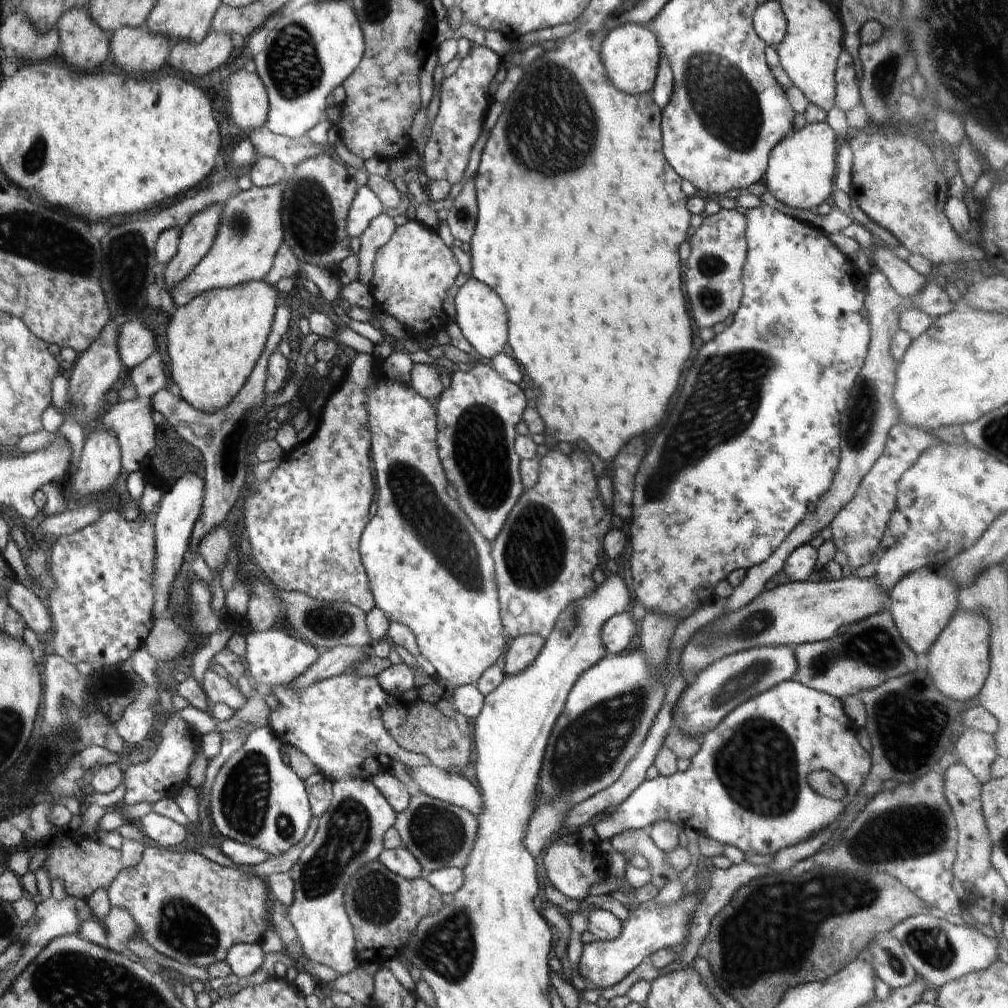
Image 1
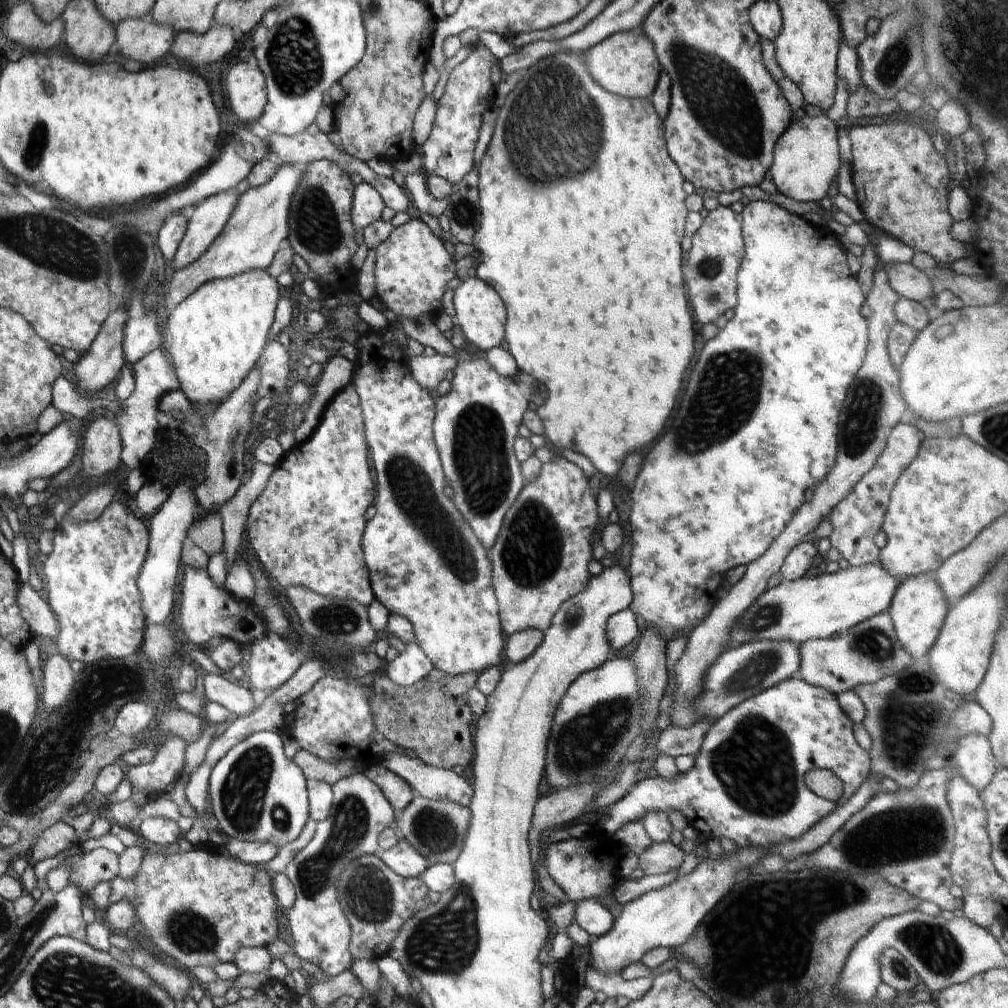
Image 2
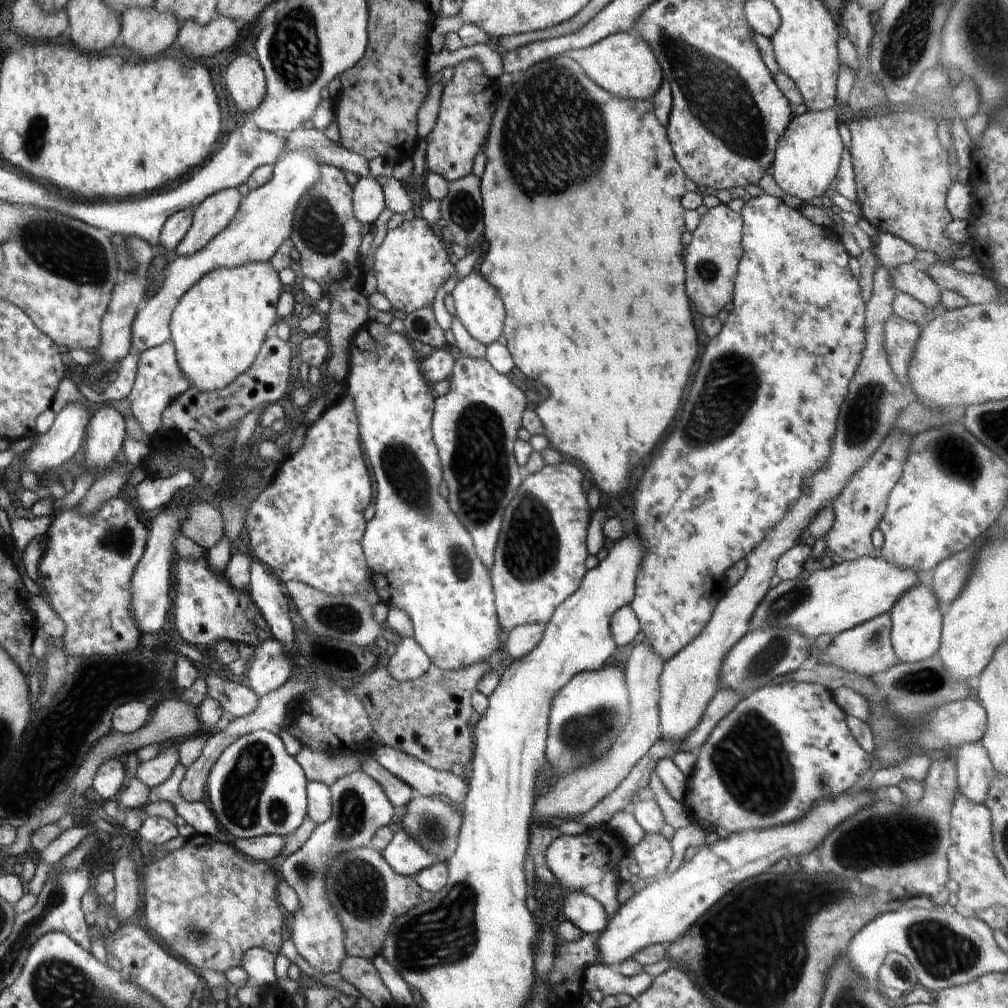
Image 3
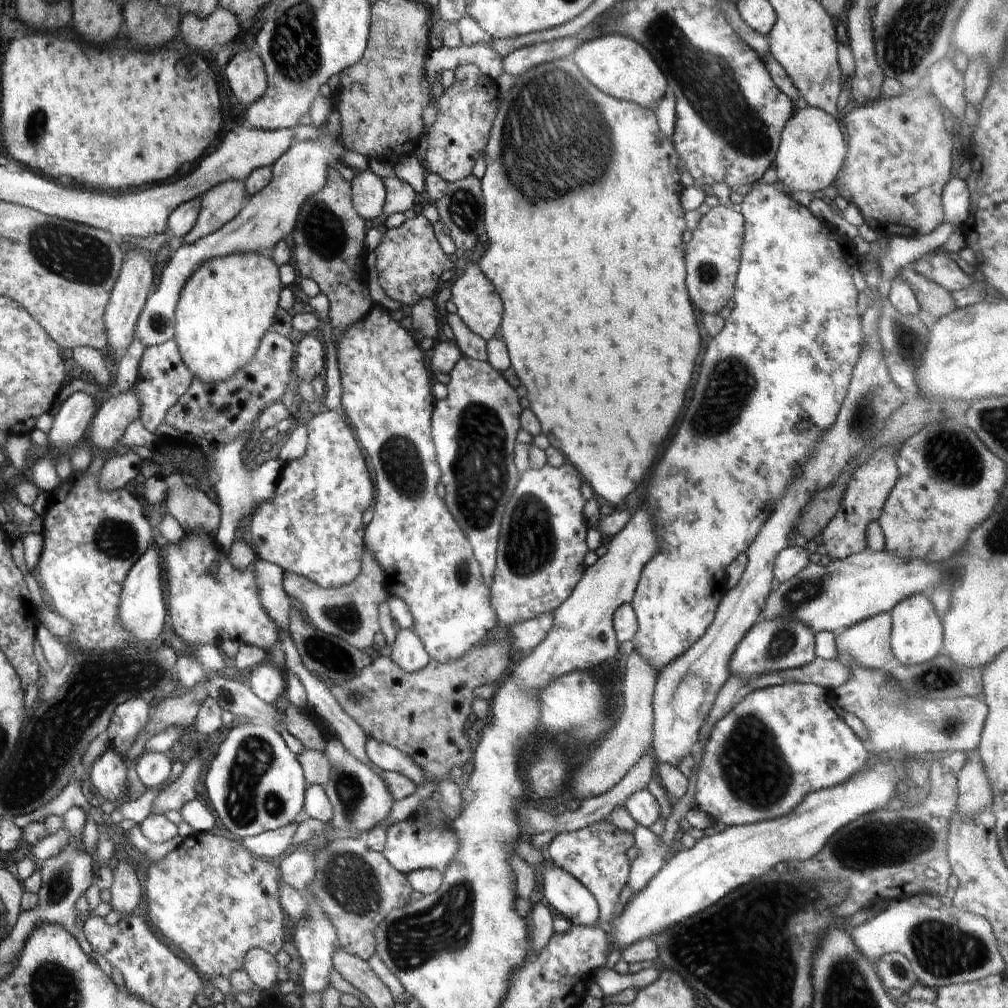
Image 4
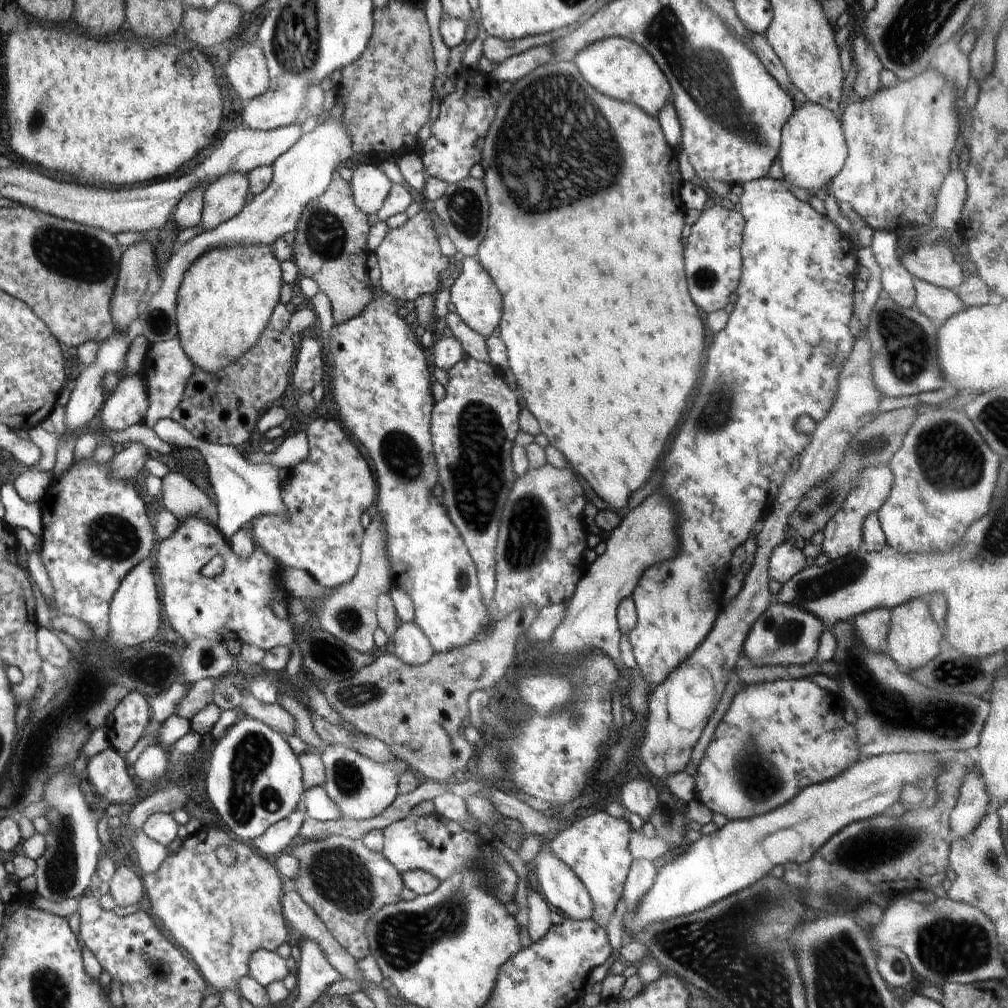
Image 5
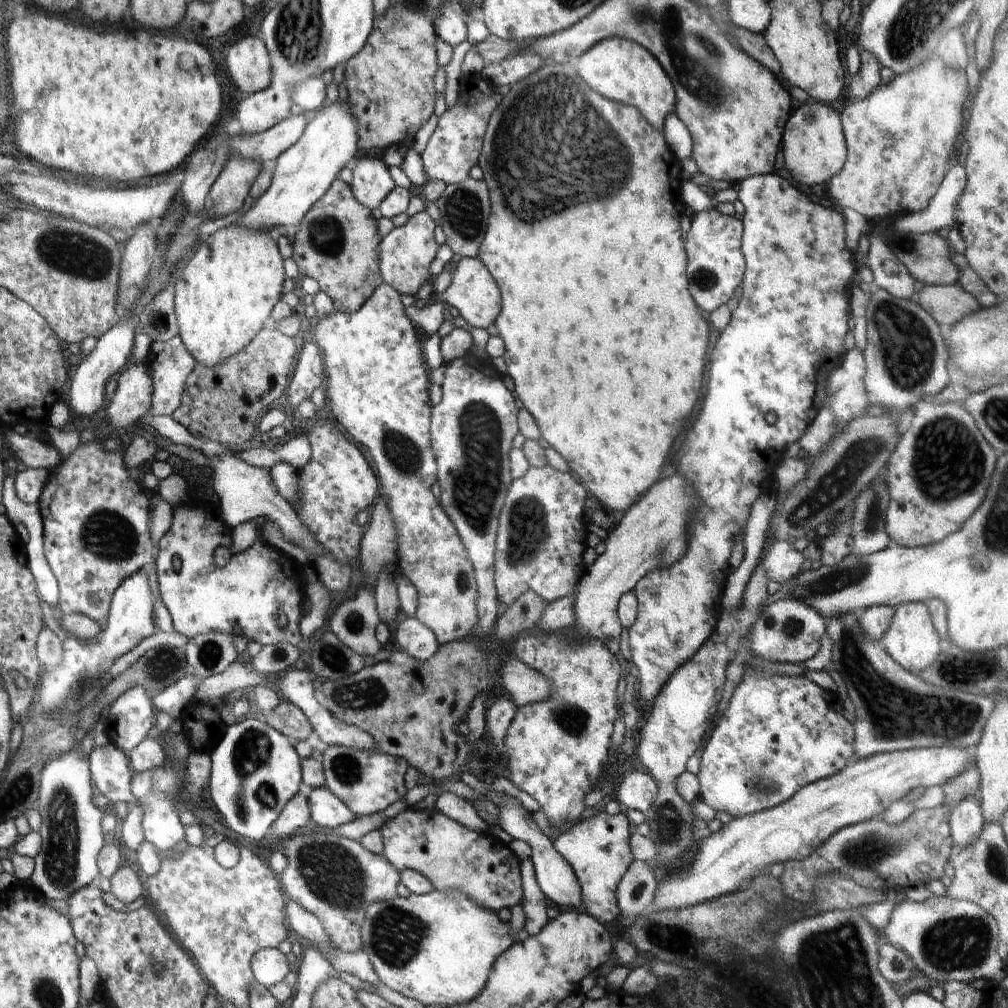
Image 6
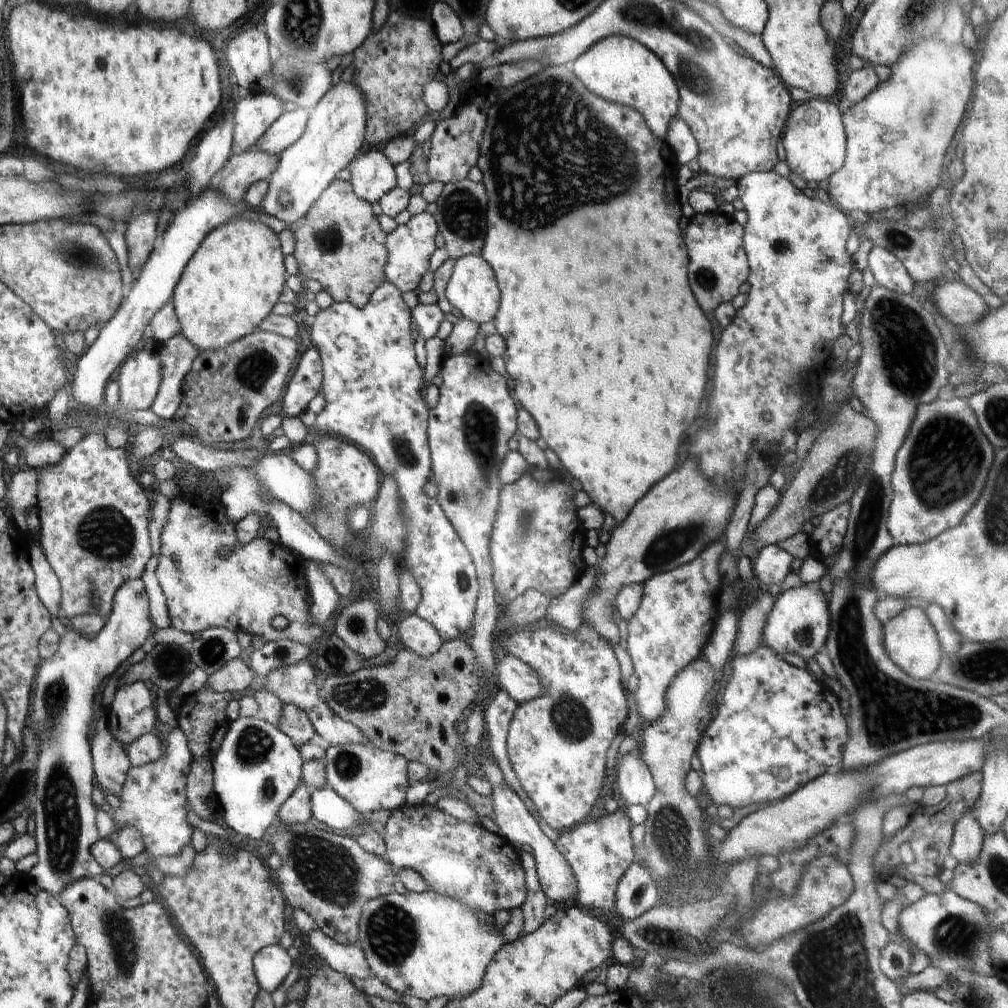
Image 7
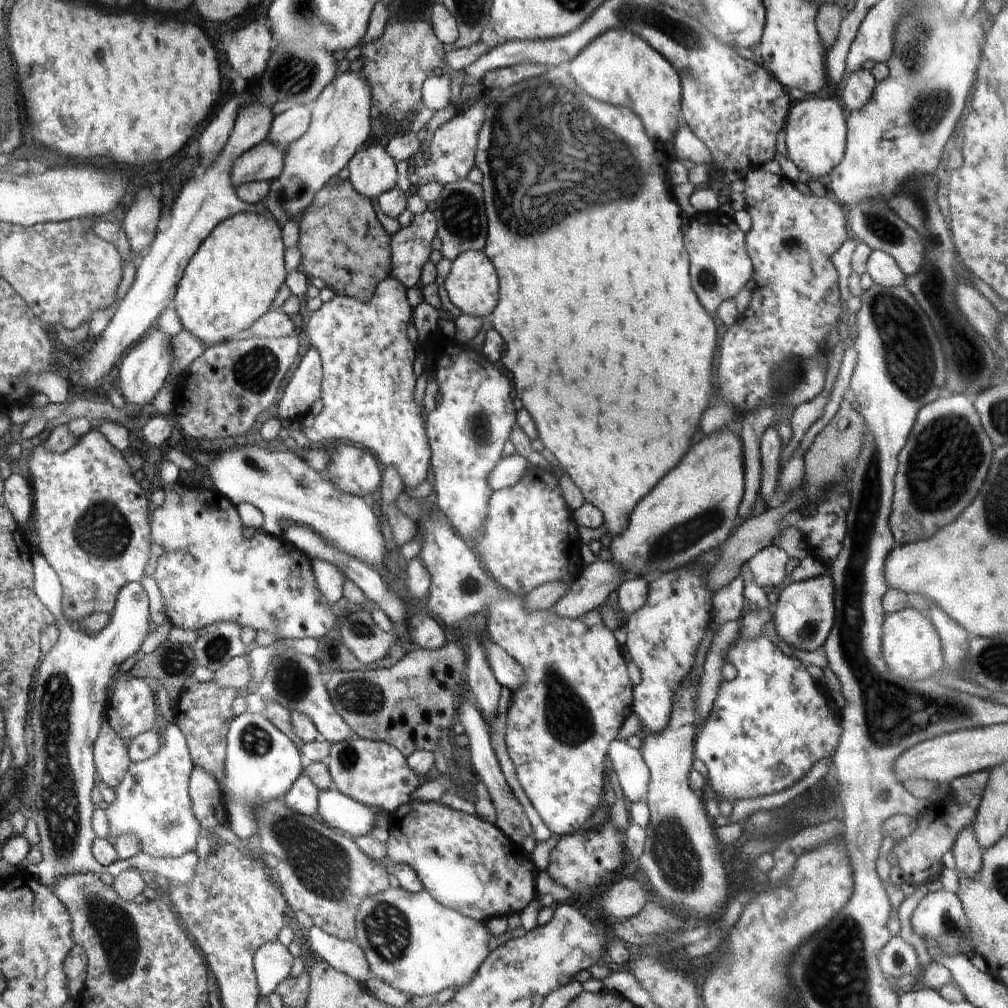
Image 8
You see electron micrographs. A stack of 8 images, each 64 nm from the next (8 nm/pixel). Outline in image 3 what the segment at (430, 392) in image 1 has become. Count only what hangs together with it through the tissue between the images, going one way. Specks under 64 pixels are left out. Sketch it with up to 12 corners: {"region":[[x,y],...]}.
{"region":[[455,348],[420,358],[420,374],[433,387],[451,375]]}

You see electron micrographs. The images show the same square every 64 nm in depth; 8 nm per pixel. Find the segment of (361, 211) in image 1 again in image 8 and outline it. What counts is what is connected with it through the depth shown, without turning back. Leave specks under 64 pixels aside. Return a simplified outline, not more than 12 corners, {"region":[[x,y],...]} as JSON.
{"region":[[371,140],[348,163],[360,196],[379,198],[397,186],[396,164]]}

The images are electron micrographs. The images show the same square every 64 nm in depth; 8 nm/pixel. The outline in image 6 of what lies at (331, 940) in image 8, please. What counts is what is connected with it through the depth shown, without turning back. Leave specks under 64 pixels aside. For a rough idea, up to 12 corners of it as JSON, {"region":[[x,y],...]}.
{"region":[[338,949],[327,960],[338,972],[348,972],[378,986],[382,982],[362,952]]}

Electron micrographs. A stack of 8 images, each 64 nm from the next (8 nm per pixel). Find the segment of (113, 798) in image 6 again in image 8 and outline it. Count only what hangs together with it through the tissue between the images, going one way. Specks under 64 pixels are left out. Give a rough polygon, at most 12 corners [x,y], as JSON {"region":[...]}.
{"region":[[103,720],[94,747],[100,780],[116,790],[128,744]]}

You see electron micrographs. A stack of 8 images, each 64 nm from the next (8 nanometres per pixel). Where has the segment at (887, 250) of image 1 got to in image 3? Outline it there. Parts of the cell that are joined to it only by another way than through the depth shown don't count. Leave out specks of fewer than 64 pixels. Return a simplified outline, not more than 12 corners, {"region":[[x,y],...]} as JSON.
{"region":[[900,264],[890,272],[893,287],[930,310],[942,289],[924,268]]}

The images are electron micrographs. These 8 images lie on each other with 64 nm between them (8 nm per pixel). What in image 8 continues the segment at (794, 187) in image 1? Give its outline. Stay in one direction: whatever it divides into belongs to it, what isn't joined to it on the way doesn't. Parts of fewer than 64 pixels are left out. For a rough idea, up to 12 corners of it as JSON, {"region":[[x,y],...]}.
{"region":[[807,96],[785,118],[786,157],[812,178],[845,153],[847,111]]}

